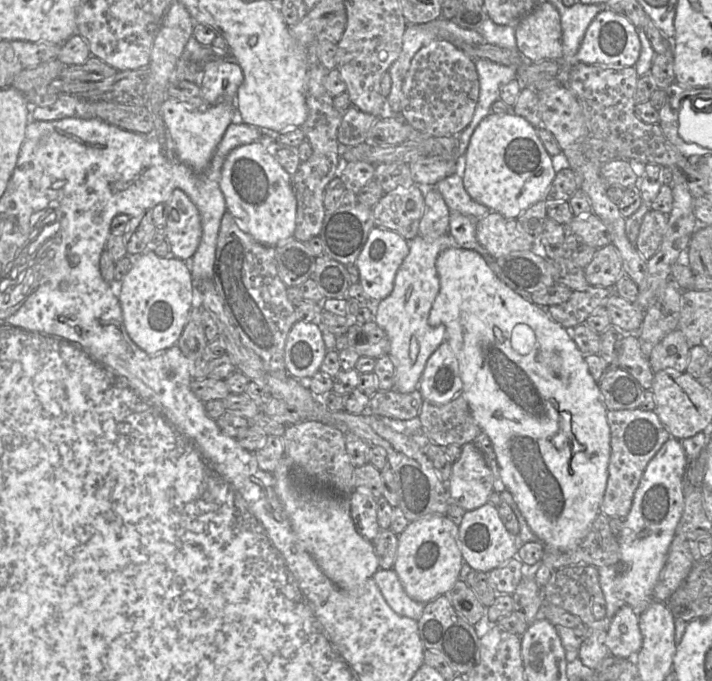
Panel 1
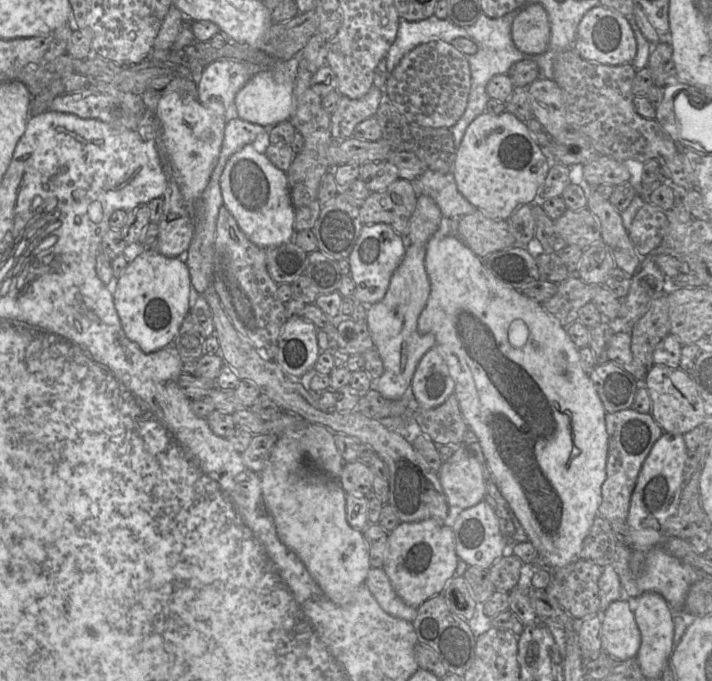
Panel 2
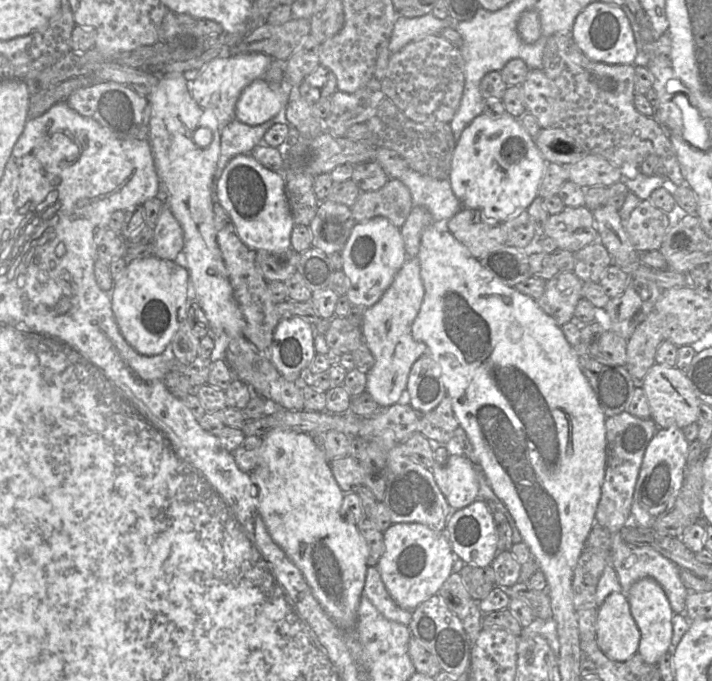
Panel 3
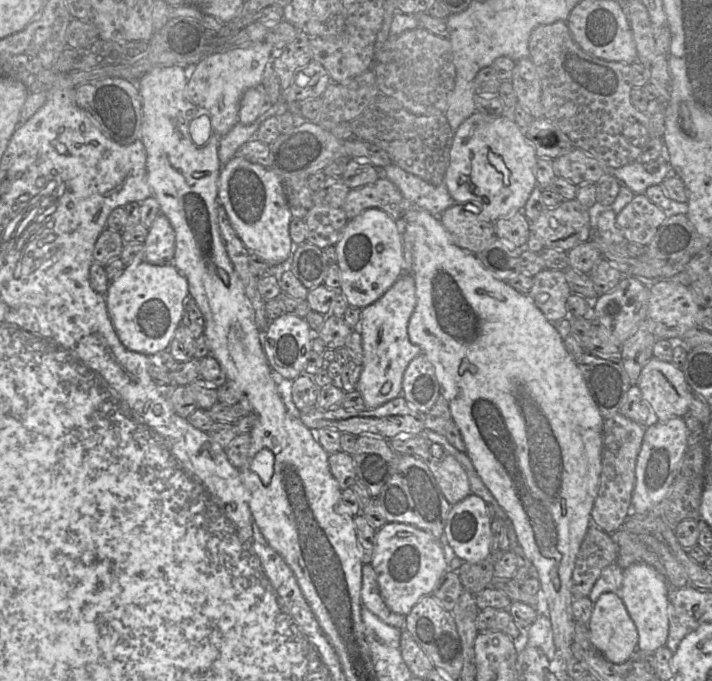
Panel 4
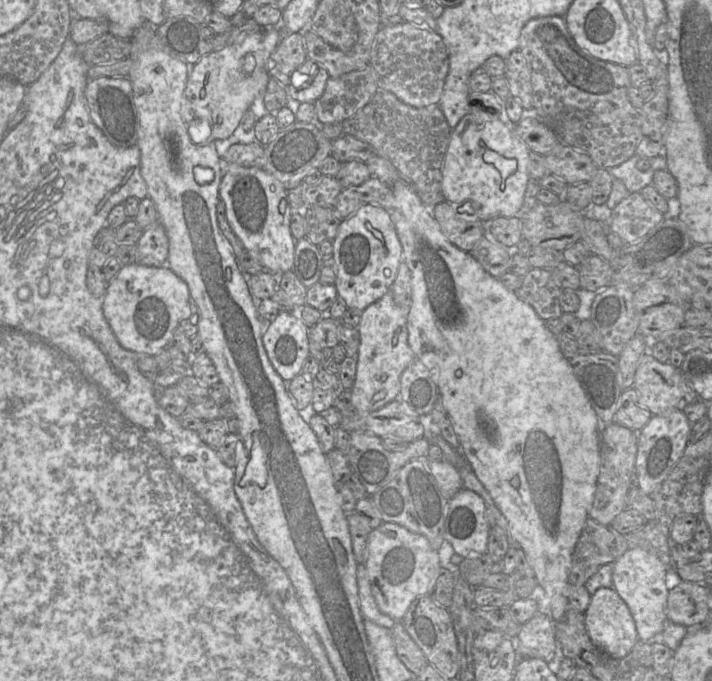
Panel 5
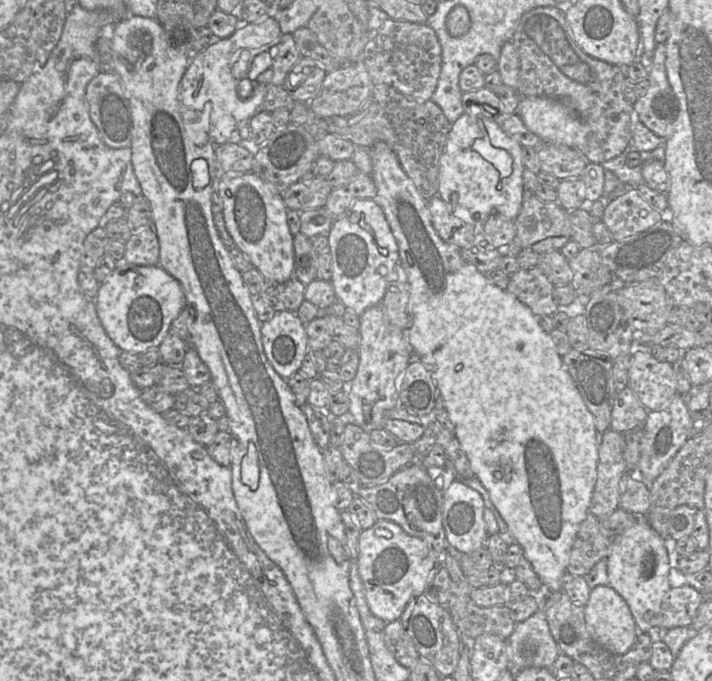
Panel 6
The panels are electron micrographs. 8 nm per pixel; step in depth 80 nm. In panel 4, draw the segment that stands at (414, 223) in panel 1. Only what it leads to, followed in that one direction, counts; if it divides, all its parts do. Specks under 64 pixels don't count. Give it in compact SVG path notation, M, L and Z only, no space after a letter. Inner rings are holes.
M380 177L375 183L351 189L346 197L343 209L351 220L369 208L385 211L396 222L402 222L408 208L400 190L386 177Z

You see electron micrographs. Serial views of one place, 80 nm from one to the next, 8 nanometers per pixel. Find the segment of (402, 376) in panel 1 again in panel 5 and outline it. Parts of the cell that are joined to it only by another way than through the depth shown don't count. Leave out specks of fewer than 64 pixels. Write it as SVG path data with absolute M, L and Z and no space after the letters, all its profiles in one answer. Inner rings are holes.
M391 292L362 311L357 327L360 334L357 371L349 390L355 413L365 416L389 402L400 399L400 379L405 369L417 359L408 344L407 320L410 308L395 303Z

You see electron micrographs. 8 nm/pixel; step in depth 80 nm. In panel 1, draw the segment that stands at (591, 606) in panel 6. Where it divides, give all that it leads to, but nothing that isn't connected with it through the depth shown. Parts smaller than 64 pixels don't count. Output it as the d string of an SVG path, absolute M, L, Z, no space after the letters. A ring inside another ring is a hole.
M625 604L607 621L606 644L610 655L634 659L642 647L638 615L637 610Z

